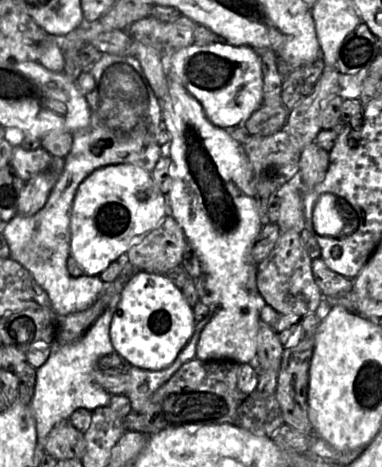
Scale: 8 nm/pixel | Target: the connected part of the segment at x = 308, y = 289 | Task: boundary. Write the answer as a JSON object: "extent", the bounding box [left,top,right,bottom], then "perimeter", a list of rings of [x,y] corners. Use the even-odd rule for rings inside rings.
{"extent":[257,229,324,315],"perimeter":[[[293,229],[281,231],[273,249],[258,264],[257,284],[264,302],[284,315],[314,313],[324,297],[314,279],[312,259],[301,243],[299,231]]]}

